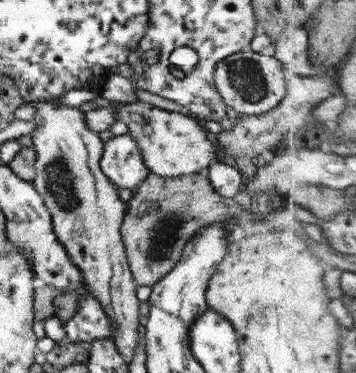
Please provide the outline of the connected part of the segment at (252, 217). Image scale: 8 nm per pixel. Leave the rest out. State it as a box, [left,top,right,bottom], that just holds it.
[119,173,265,287]

